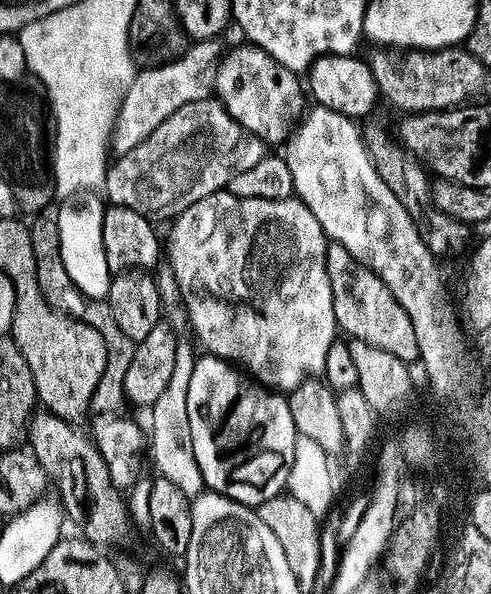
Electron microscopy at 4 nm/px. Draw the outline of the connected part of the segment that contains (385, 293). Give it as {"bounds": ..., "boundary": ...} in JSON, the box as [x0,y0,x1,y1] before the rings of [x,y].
{"bounds":[327,244,419,363],"boundary":[[[334,244],[327,247],[327,271],[329,272],[329,288],[333,290],[333,316],[336,327],[347,336],[357,340],[365,340],[365,344],[373,344],[373,348],[381,348],[385,352],[393,352],[402,362],[414,363],[419,356],[417,348],[417,332],[413,332],[413,320],[397,304],[393,292],[365,264],[361,264],[343,246]]]}

